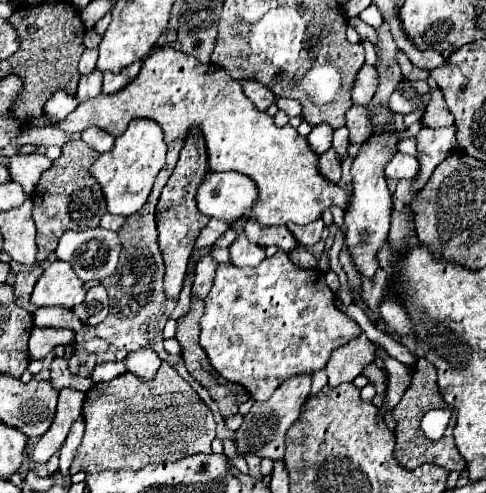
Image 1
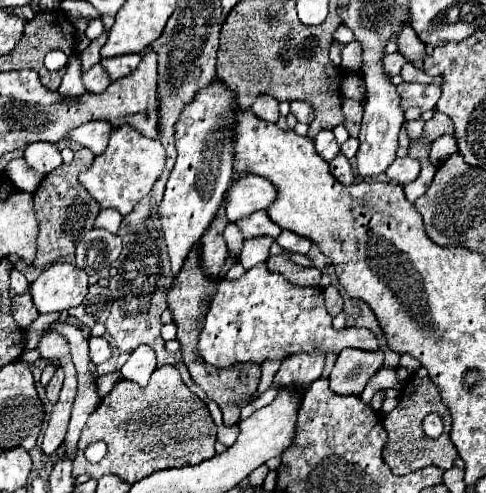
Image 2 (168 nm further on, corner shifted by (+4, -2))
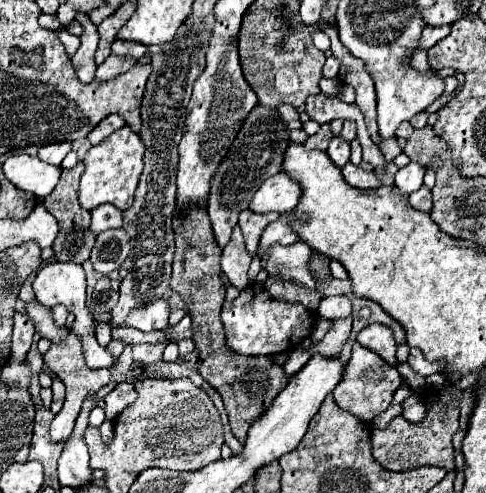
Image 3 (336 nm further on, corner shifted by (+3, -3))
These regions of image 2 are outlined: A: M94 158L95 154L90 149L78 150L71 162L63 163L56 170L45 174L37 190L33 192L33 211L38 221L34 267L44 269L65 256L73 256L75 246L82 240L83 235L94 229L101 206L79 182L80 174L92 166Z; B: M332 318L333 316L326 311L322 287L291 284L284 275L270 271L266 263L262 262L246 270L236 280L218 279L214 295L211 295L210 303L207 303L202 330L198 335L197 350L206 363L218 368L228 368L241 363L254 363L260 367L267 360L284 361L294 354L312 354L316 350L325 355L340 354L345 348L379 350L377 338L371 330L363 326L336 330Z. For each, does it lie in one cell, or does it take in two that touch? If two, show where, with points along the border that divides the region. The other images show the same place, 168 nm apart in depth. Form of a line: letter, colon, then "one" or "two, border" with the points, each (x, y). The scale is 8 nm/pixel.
A: one
B: one

